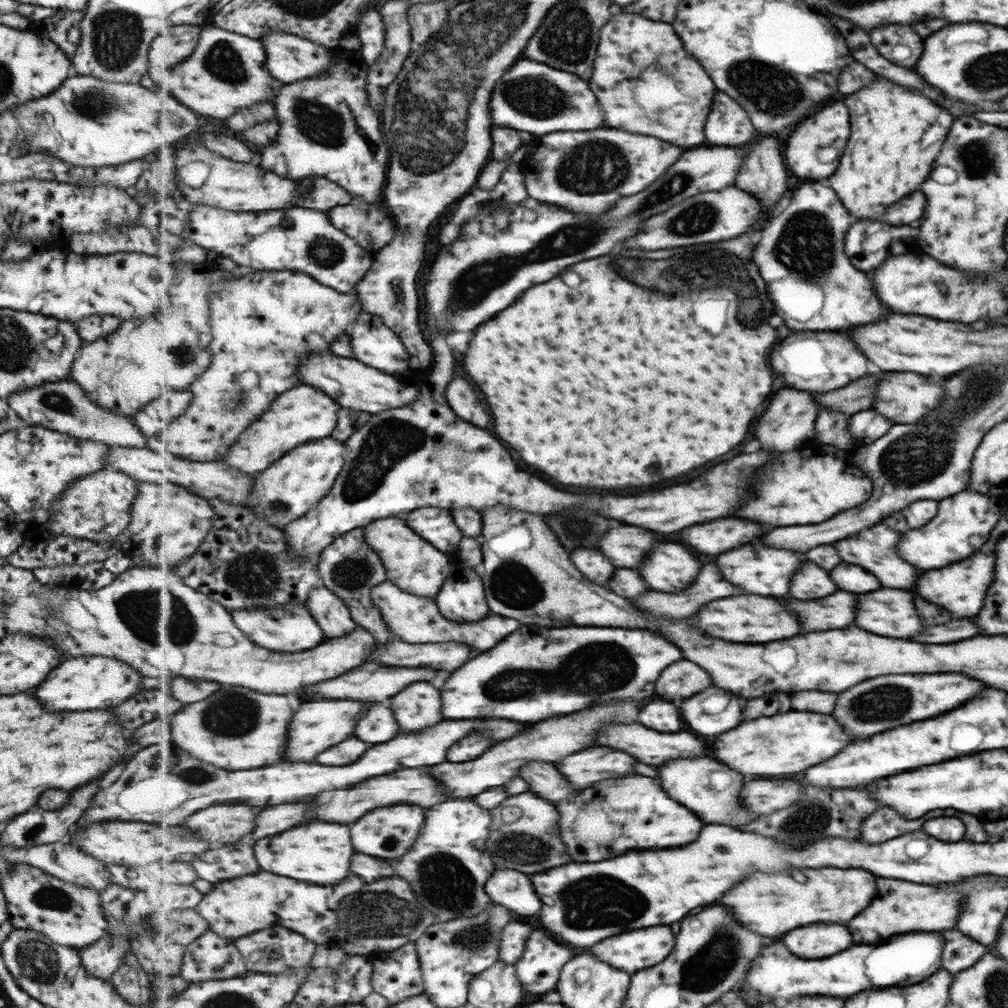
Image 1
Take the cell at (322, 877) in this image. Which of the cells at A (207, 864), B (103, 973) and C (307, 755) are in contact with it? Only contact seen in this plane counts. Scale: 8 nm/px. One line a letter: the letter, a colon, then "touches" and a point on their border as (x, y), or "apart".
A: touches (257, 857)
B: apart
C: apart

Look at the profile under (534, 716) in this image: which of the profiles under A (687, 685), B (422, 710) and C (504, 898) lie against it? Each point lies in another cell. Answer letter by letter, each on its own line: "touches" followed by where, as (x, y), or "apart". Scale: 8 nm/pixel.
A: touches (663, 672)
B: touches (441, 705)
C: apart

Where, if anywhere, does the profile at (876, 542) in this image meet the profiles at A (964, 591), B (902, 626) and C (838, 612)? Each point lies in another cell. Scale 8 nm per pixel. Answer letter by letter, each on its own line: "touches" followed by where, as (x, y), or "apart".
A: touches (915, 580)
B: touches (895, 588)
C: apart

